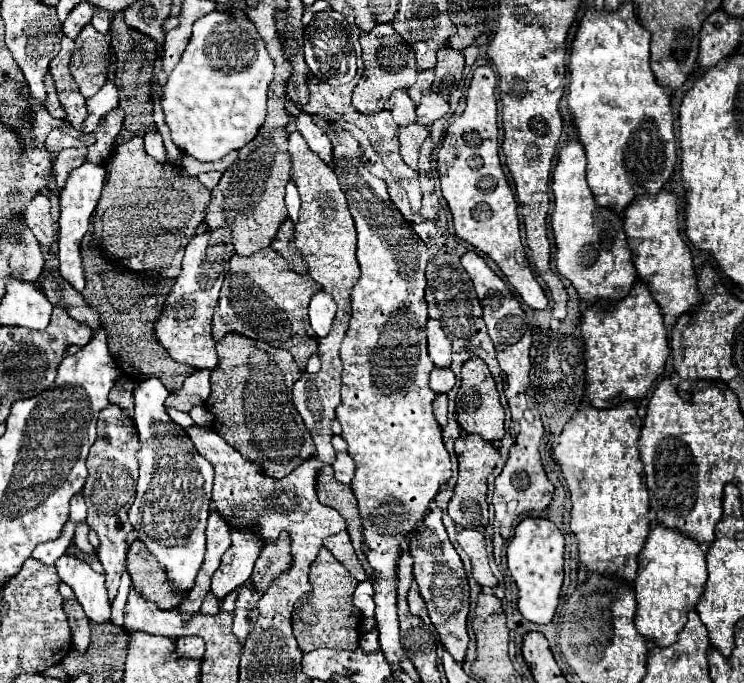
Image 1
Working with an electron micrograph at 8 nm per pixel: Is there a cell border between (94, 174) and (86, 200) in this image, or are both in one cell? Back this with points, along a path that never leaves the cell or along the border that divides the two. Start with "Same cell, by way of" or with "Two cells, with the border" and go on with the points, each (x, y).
Same cell, by way of (87, 197)

